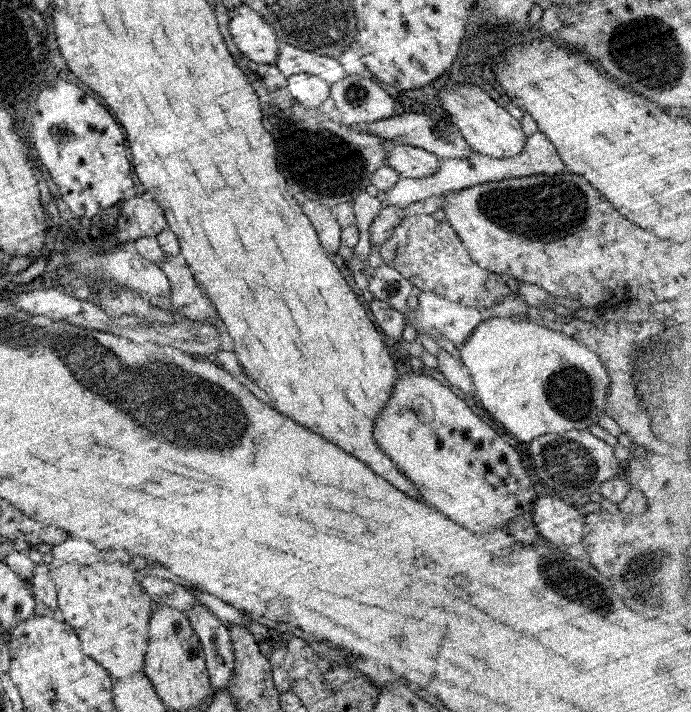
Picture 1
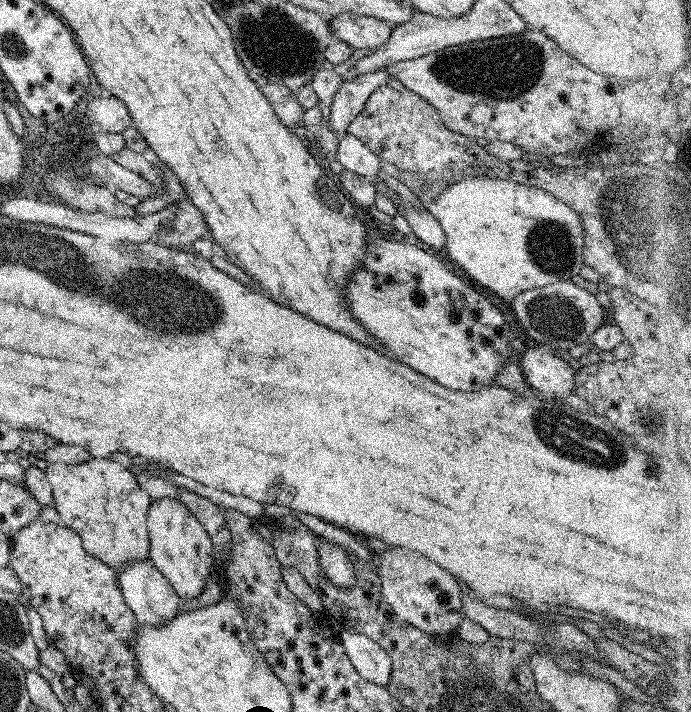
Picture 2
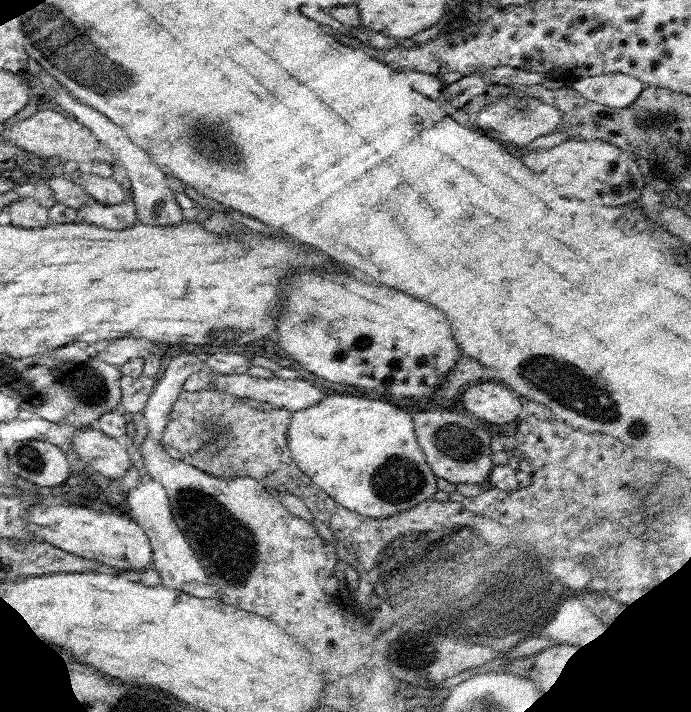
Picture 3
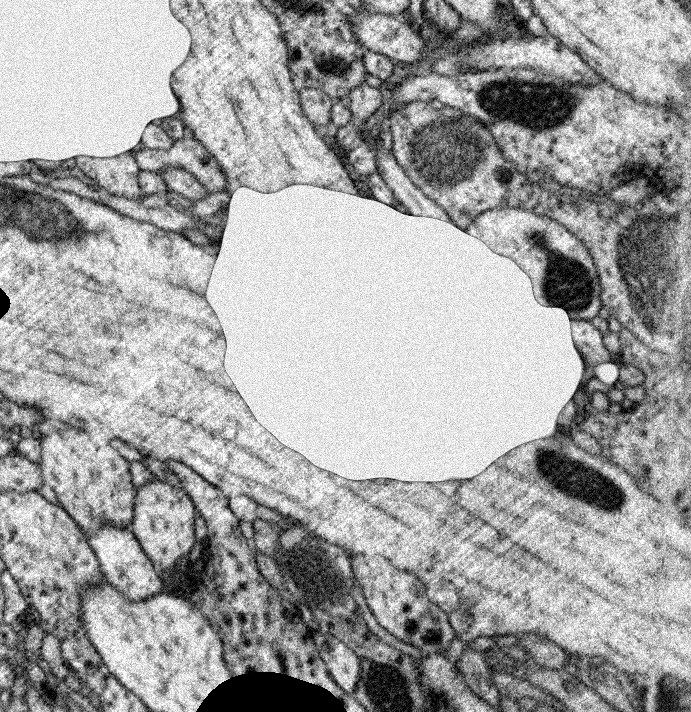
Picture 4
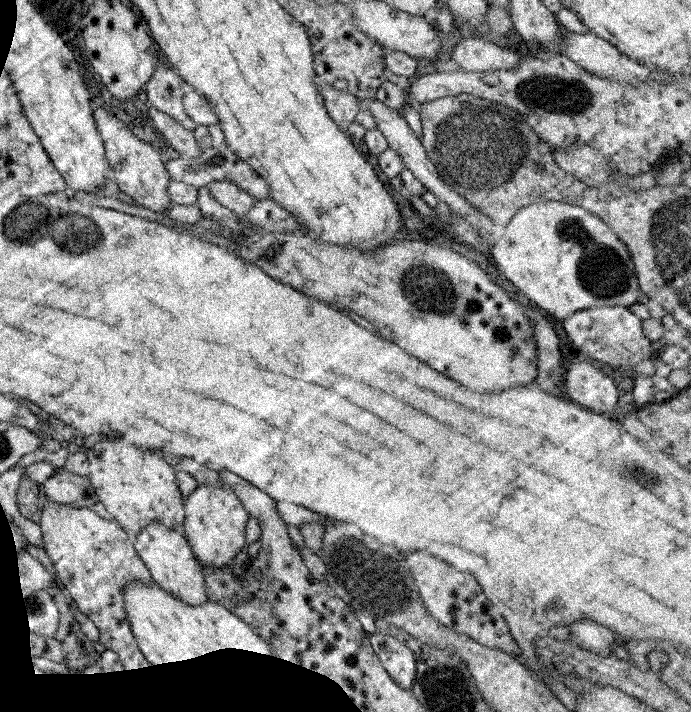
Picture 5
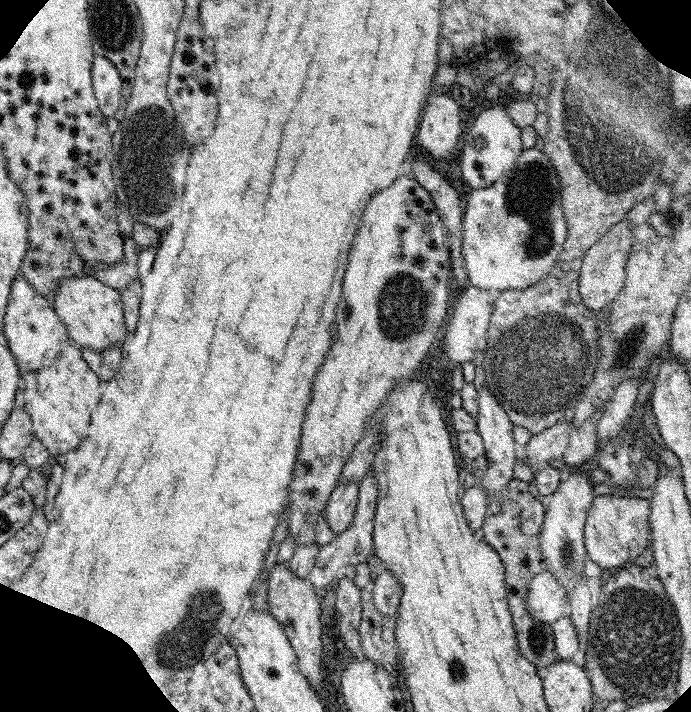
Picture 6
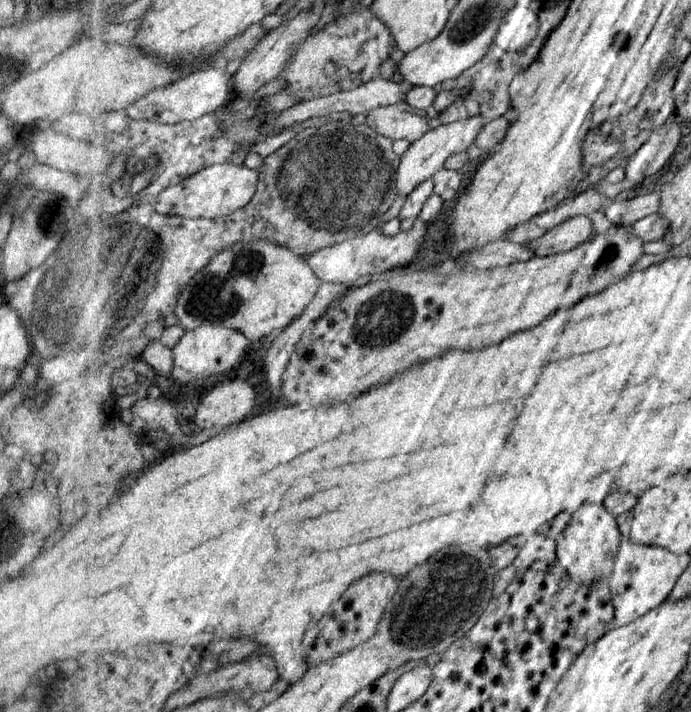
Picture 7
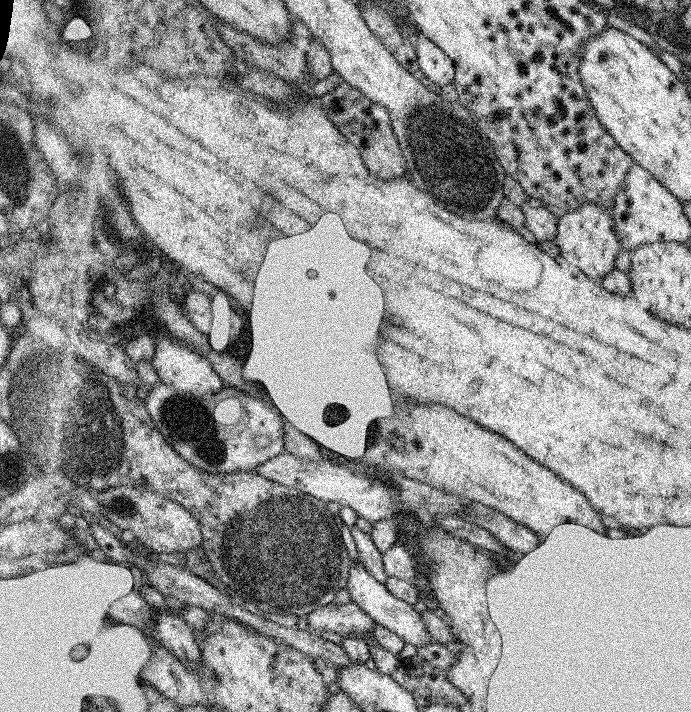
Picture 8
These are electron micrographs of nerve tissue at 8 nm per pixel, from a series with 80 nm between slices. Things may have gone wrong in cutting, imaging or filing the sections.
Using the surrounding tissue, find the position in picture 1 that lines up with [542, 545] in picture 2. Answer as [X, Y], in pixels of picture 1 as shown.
[535, 689]

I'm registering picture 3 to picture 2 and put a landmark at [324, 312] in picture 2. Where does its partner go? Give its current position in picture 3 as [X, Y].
[312, 260]

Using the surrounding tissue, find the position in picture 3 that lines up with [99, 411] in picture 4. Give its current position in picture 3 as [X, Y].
[271, 8]

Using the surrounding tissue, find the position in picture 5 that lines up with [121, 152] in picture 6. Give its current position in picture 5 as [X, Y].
[355, 602]

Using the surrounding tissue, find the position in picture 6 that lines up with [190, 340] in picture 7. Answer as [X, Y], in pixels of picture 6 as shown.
[511, 148]

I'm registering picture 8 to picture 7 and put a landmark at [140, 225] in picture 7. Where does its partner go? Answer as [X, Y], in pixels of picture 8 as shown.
[97, 479]

